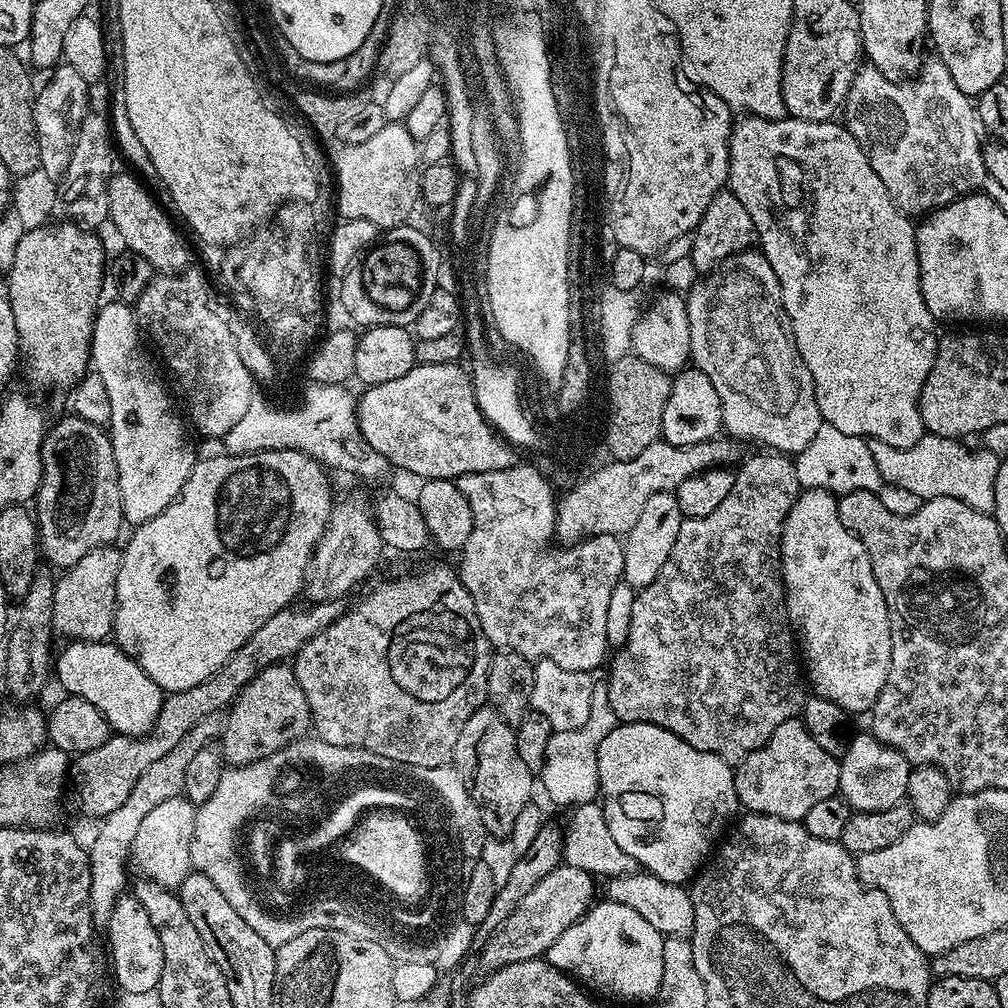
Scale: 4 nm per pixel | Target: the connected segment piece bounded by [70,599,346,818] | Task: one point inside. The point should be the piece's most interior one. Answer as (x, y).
(103, 778)

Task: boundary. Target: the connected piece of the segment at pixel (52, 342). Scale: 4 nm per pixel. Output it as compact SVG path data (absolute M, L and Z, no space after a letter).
M60 222L64 224L56 224L51 226L43 226L30 229L20 235L18 246L14 250L14 258L11 264L6 268L6 279L8 282L8 297L10 298L10 310L14 310L14 326L18 330L18 338L20 339L20 356L22 357L22 368L24 364L24 372L28 375L28 380L36 388L49 388L52 392L71 393L77 382L81 380L90 371L90 357L92 355L92 327L96 321L96 313L100 311L102 297L100 297L100 287L103 286L104 280L106 284L106 260L104 264L104 244L95 236L95 231L89 230L87 227L81 226L76 222Z

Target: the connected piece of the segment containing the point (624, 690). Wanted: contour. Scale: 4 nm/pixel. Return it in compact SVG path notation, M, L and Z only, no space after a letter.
M764 454L768 456L752 456L748 461L745 459L743 463L735 469L736 481L734 486L730 486L730 494L726 494L726 499L713 510L711 514L706 514L702 518L694 518L693 520L685 519L682 526L678 530L678 538L674 538L674 546L670 550L670 558L666 558L666 566L662 566L662 570L658 570L658 578L654 578L654 582L650 586L639 589L636 593L636 601L634 602L634 614L630 614L630 634L626 638L624 647L619 649L611 657L612 669L606 675L606 681L609 688L609 704L616 714L617 721L626 724L657 724L666 730L670 730L674 734L678 734L678 738L682 738L686 742L690 742L690 746L694 746L694 750L702 750L714 754L718 758L722 758L727 764L733 766L740 763L746 758L746 754L750 754L754 750L758 750L758 746L762 746L770 738L770 734L774 734L774 730L778 730L778 726L782 726L782 722L791 720L801 715L806 699L806 676L802 671L802 660L798 655L798 640L794 635L794 625L788 618L788 604L784 601L784 578L780 574L780 539L782 538L782 530L784 523L788 517L788 511L794 506L794 502L801 494L800 483L798 482L798 474L796 473L796 465L787 455L784 454Z

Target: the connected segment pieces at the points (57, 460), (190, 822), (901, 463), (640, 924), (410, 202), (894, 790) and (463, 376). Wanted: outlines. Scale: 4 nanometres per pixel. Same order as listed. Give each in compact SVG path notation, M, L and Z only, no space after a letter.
M65 414L47 429L40 461L44 473L34 501L38 548L53 569L67 570L90 550L109 547L125 523L111 435L99 424Z
M183 795L166 798L166 802L158 802L158 806L154 806L154 810L150 810L150 814L146 814L142 826L138 826L138 834L132 843L131 859L140 867L139 875L145 880L152 880L163 888L179 889L181 882L188 877L189 872L193 871L190 842L195 829L196 808L191 802L184 799Z
M925 434L912 447L898 448L881 440L869 441L870 452L874 455L881 481L905 487L921 498L952 497L966 502L976 510L991 513L994 510L994 482L1000 469L1001 459L983 450L970 452L957 439Z
M605 899L604 904L600 903L593 903L588 913L574 926L570 926L570 930L566 930L562 938L554 942L554 946L548 948L546 953L548 963L568 973L581 985L587 986L593 993L604 998L617 996L620 1000L648 1000L651 996L652 999L659 997L662 986L664 937L658 930L654 930L654 926L650 926L650 922L646 922L646 918L642 918L642 914L638 914L638 910L630 910L630 906L615 904L610 899Z
M386 122L366 142L345 144L334 156L334 204L345 220L374 222L377 230L395 230L420 200L422 161L418 141L404 122Z
M855 733L840 761L839 795L853 811L881 812L906 798L911 764L900 751L886 746L871 733Z
M416 363L409 372L402 374L402 378L365 387L364 393L359 393L358 419L364 441L378 450L378 454L382 454L382 458L386 458L393 469L401 468L412 476L420 476L421 481L456 480L466 474L510 468L517 463L517 453L497 435L482 414L471 375L460 367L459 363L442 366Z

